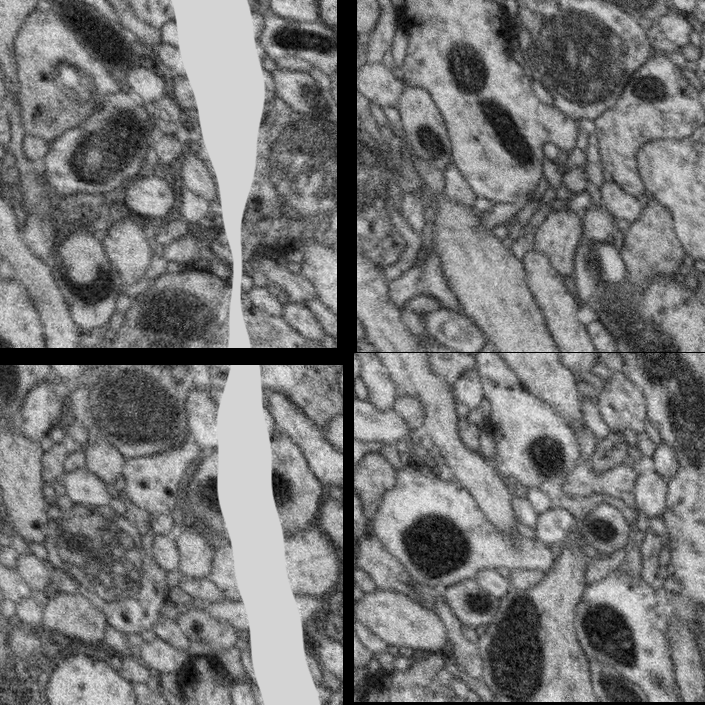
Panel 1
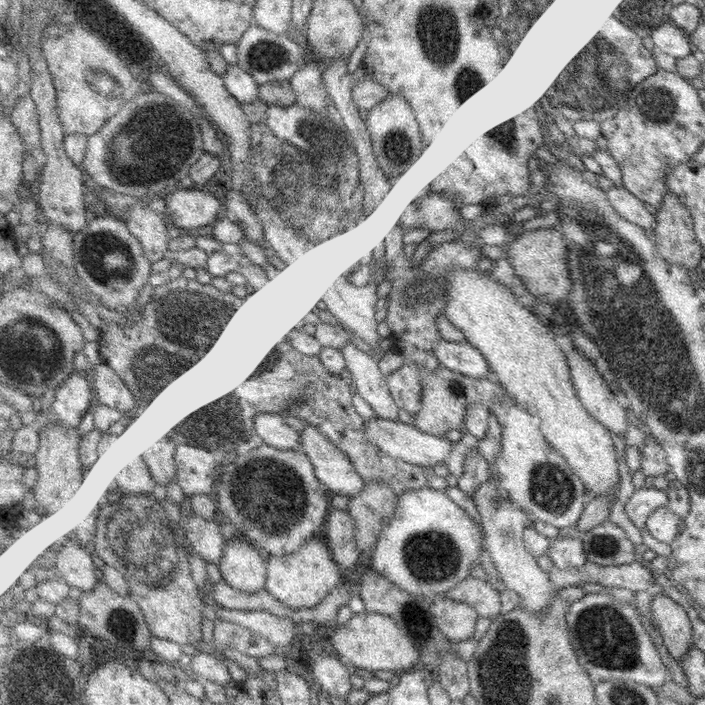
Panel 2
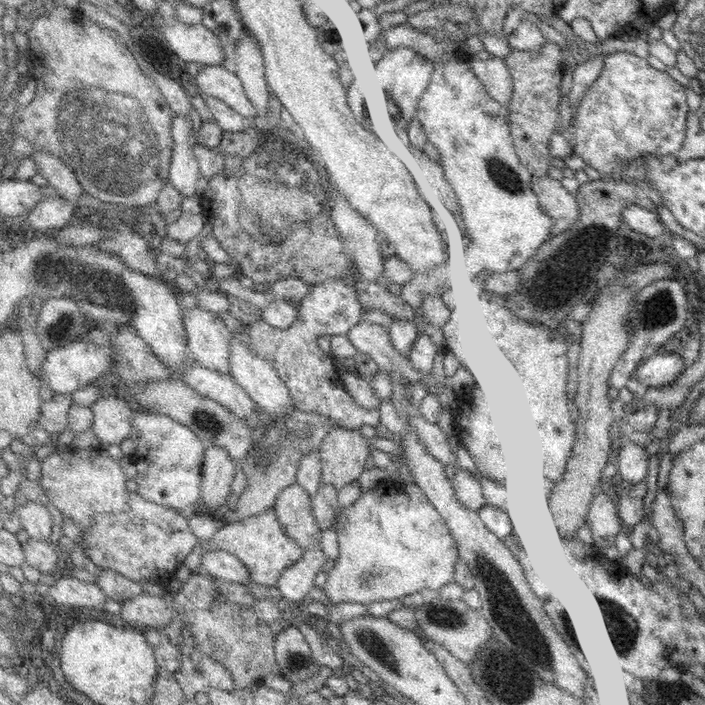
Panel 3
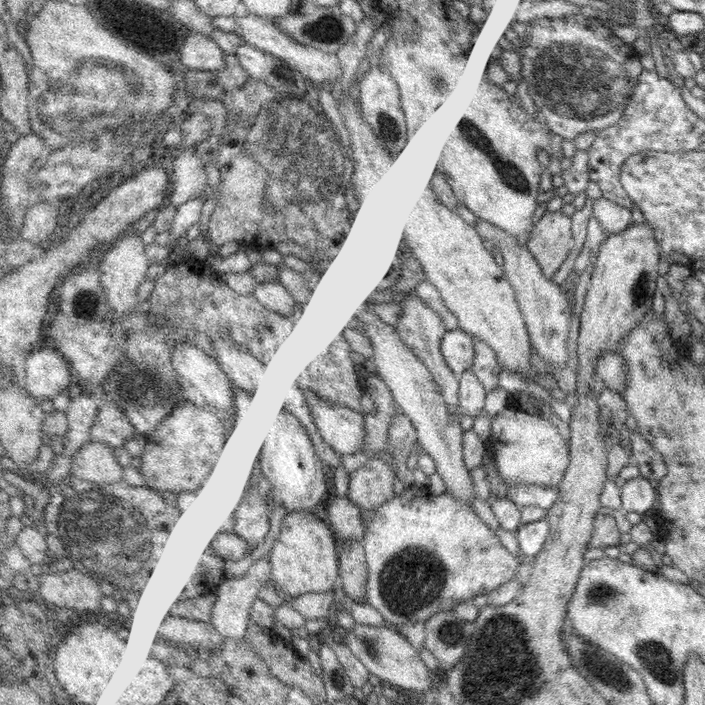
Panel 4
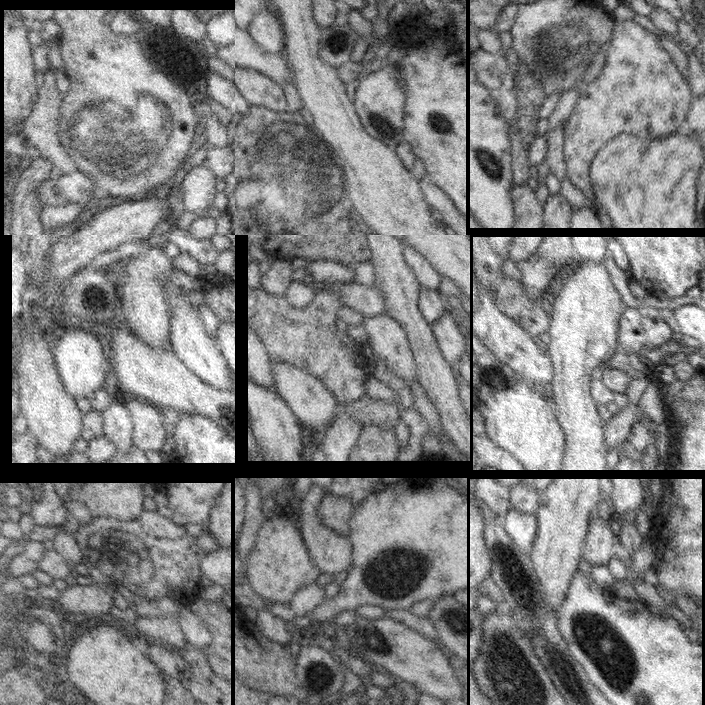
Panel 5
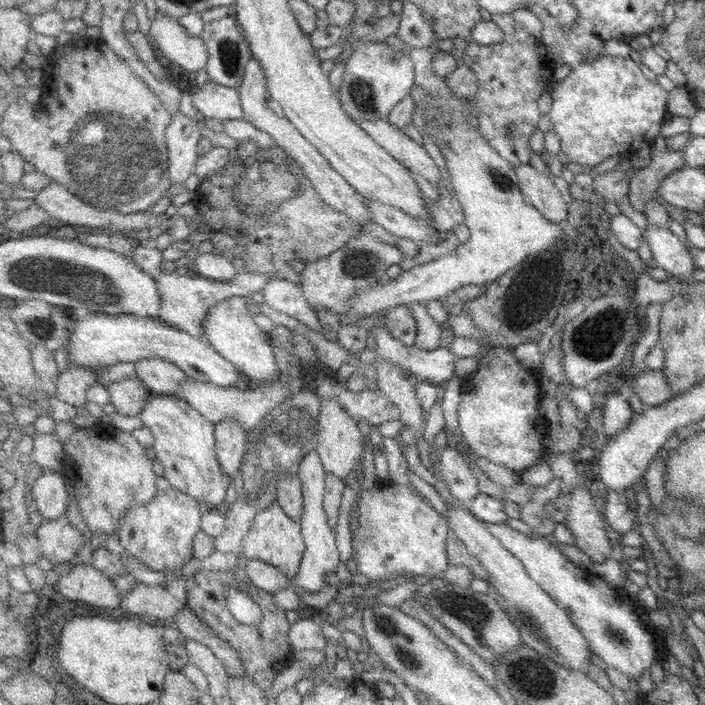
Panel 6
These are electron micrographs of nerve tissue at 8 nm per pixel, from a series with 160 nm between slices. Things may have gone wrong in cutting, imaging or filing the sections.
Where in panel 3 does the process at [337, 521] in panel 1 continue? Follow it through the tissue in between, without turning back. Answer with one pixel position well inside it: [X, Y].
[326, 505]

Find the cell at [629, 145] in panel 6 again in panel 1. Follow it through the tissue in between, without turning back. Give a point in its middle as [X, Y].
[660, 104]

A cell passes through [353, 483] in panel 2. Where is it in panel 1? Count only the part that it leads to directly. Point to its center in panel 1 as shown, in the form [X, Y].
[332, 467]

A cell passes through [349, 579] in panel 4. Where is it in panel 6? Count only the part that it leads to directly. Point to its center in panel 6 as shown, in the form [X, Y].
[290, 491]

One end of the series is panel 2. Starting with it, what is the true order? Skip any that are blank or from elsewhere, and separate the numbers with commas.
2, 1, 4, 5, 3, 6

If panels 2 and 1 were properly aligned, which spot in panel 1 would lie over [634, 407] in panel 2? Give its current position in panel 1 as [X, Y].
[625, 374]

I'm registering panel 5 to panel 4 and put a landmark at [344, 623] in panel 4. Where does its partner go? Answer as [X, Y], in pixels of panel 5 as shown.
[329, 620]

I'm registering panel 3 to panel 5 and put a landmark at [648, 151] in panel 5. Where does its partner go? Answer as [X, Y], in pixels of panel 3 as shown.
[672, 152]

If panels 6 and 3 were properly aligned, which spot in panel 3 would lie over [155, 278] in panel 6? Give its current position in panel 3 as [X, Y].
[161, 286]

